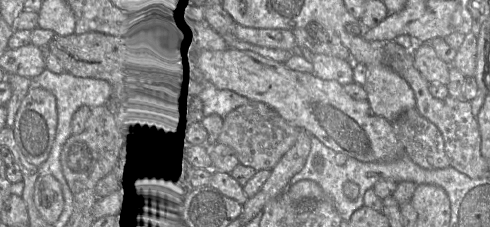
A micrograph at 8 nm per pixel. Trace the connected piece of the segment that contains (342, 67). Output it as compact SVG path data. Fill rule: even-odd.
M300 49L292 54L299 54L305 57L313 65L313 74L325 80L335 80L342 86L354 82L353 61L343 60L325 54L315 54Z

